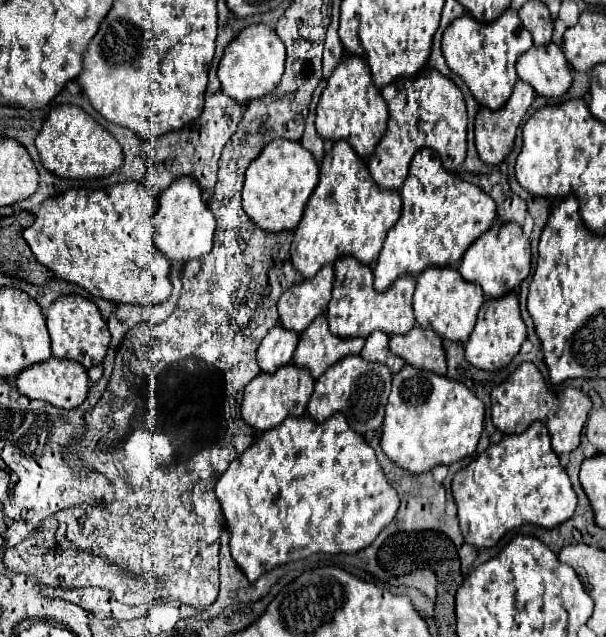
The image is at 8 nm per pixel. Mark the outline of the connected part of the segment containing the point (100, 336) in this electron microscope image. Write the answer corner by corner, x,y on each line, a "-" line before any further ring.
60,296
48,308
46,322
48,322
50,338
52,338
52,354
56,358
80,362
84,368
102,364
108,344
110,344
110,332
94,302
90,302
82,296

